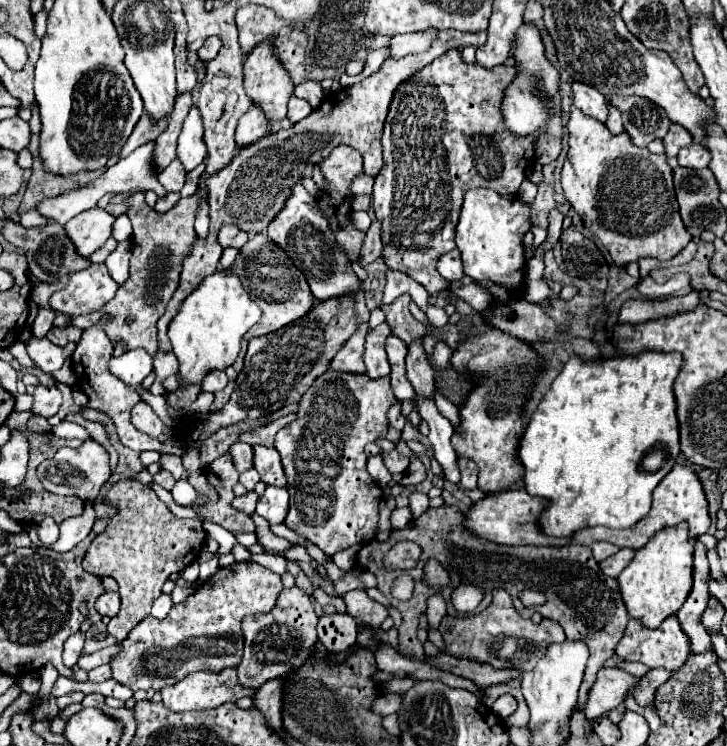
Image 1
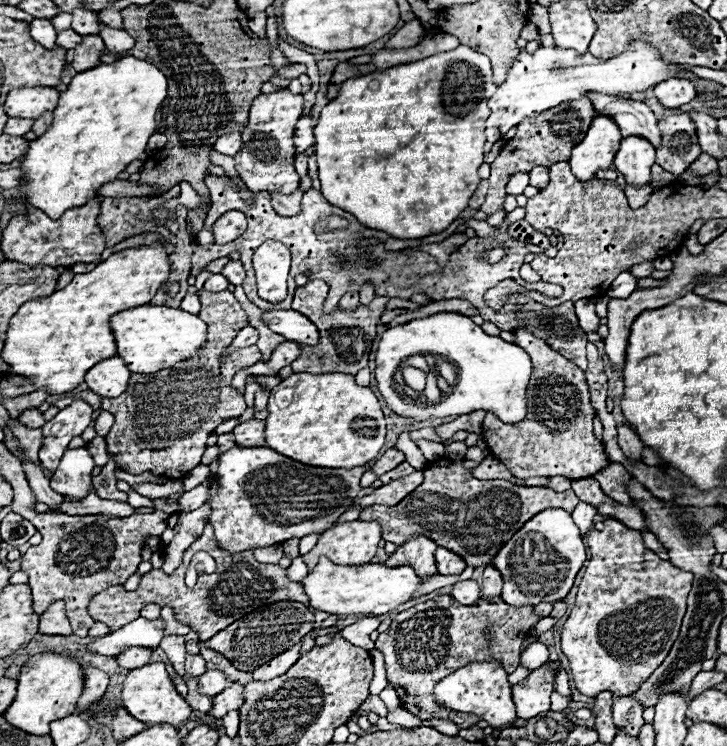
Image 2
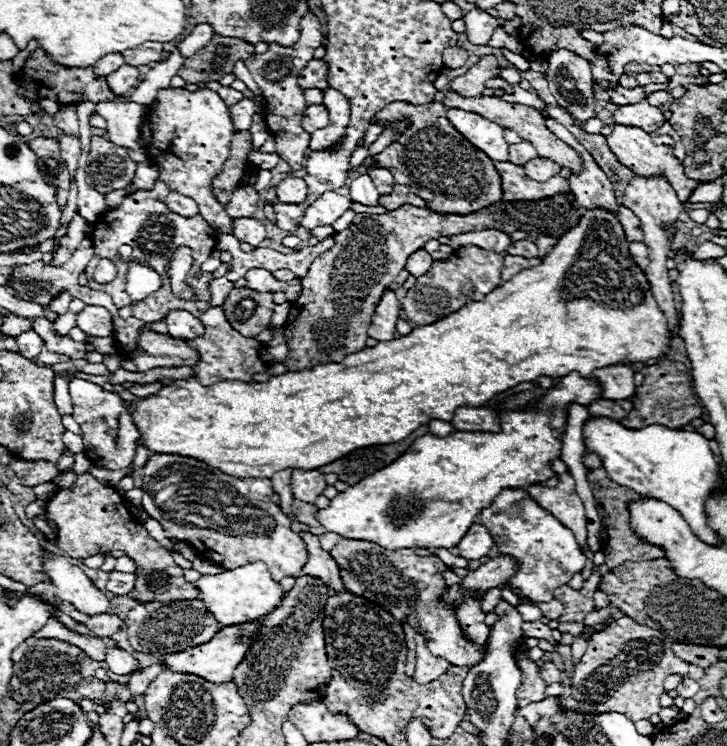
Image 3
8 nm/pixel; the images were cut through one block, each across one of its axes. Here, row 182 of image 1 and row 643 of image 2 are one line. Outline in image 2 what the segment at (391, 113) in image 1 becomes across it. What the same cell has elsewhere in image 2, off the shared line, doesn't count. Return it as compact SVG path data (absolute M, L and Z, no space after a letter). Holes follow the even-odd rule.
M438 596L438 600L428 600L416 604L392 620L390 628L378 636L376 650L384 654L384 666L388 682L394 684L400 706L420 720L428 720L432 716L450 720L458 728L470 728L480 718L475 714L450 712L436 706L432 688L456 668L462 668L468 662L496 658L502 662L506 672L514 672L520 664L520 644L522 636L528 636L530 626L538 622L538 616L532 612L532 606L510 606L502 600L484 600L480 598L476 604L464 608L456 604L452 596ZM412 608L430 608L424 612ZM406 690L406 692L400 692Z

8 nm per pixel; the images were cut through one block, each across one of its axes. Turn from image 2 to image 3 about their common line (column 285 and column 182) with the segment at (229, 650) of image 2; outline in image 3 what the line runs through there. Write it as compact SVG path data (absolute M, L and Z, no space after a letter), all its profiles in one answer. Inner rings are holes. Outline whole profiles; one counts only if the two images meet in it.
M182 600L170 604L158 602L138 604L128 612L128 618L132 620L130 624L132 648L146 654L174 654L186 648L206 644L210 642L210 638L214 638L214 632L222 628L202 600Z

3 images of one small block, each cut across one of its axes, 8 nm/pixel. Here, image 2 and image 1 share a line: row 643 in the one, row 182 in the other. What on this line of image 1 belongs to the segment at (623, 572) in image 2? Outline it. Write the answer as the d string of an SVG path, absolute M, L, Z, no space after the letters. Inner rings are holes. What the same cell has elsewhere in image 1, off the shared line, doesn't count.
M576 106L570 108L568 158L562 168L562 188L586 230L604 244L618 266L644 256L670 260L692 240L680 218L668 156L634 146L628 132L612 134L604 122L586 116Z

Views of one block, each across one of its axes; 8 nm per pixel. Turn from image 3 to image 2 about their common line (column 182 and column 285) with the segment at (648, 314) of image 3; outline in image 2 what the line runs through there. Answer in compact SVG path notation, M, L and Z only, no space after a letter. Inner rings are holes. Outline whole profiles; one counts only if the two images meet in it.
M292 374L270 390L266 422L266 446L308 466L352 470L374 460L384 446L386 420L378 398L368 386L358 386L352 374Z

